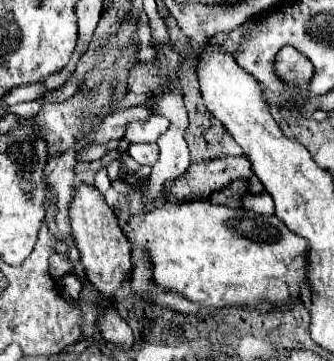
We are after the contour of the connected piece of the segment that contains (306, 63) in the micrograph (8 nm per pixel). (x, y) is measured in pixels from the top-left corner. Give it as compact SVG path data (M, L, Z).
M285 45L275 57L275 73L285 85L307 91L313 77L313 65L303 53L293 49L291 45Z

